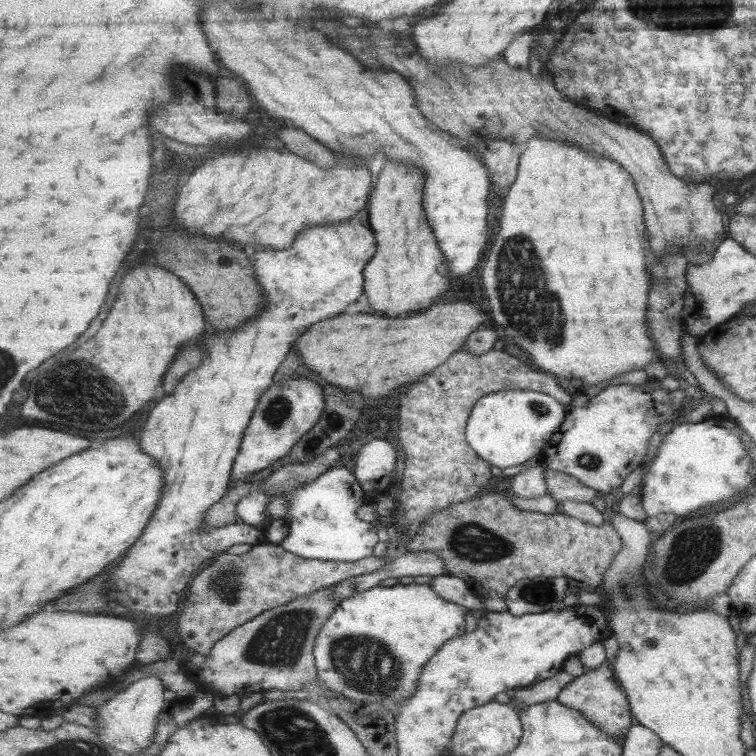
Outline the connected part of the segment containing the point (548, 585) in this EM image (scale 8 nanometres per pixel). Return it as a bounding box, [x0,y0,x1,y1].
[506,576,570,616]

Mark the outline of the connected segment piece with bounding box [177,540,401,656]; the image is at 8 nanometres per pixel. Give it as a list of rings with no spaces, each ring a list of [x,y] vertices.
[[[391,540],[386,557],[368,556],[355,562],[333,562],[303,558],[279,544],[256,544],[243,555],[223,554],[195,578],[187,590],[180,610],[178,626],[184,645],[195,653],[211,654],[215,644],[243,623],[290,600],[322,588],[333,587],[345,580],[371,574],[401,553],[398,540]]]

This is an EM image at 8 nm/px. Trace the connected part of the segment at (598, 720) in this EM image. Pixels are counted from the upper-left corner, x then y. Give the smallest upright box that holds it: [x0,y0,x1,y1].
[556,661,634,748]

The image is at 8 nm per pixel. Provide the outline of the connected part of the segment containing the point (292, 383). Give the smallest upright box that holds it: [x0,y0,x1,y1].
[232,378,325,482]

